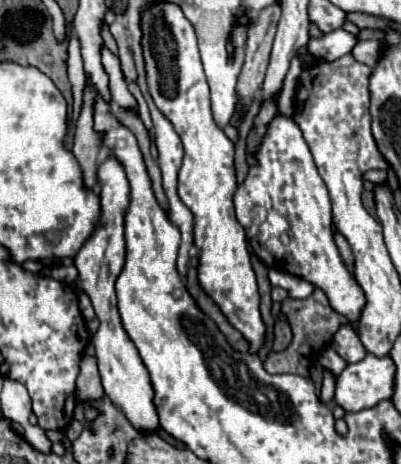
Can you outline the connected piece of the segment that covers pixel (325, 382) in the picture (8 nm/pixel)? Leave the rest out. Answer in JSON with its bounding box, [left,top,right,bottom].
[320,369,334,403]

